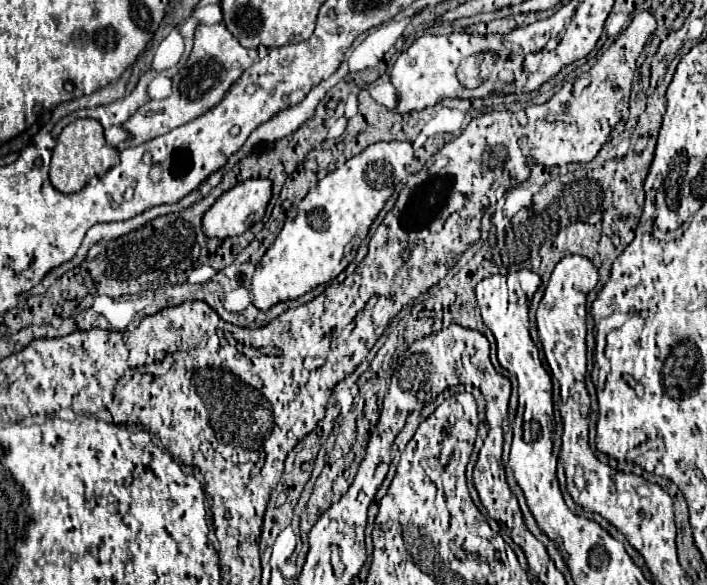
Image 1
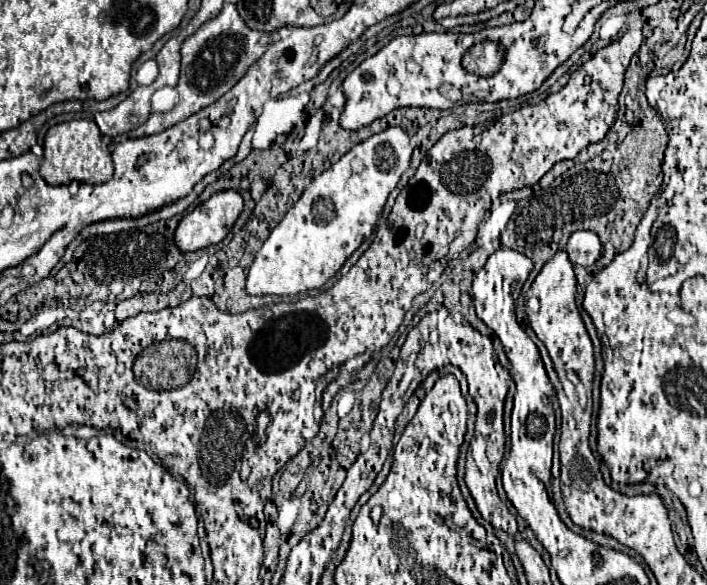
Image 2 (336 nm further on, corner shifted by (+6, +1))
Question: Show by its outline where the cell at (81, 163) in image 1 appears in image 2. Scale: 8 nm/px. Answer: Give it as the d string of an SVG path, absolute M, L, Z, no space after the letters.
M75 119L53 125L43 143L43 161L41 161L41 177L49 185L69 185L71 181L81 181L89 185L103 185L113 175L111 153L103 143L99 127L91 119Z

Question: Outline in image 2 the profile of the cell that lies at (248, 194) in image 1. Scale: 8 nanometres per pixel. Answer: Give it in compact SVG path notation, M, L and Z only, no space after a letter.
M219 191L211 195L211 199L197 205L189 215L185 215L179 221L175 237L173 237L173 241L177 243L177 249L181 253L189 253L189 251L197 251L197 249L205 249L209 245L221 243L227 237L227 233L231 231L241 211L243 211L243 197L237 191Z

